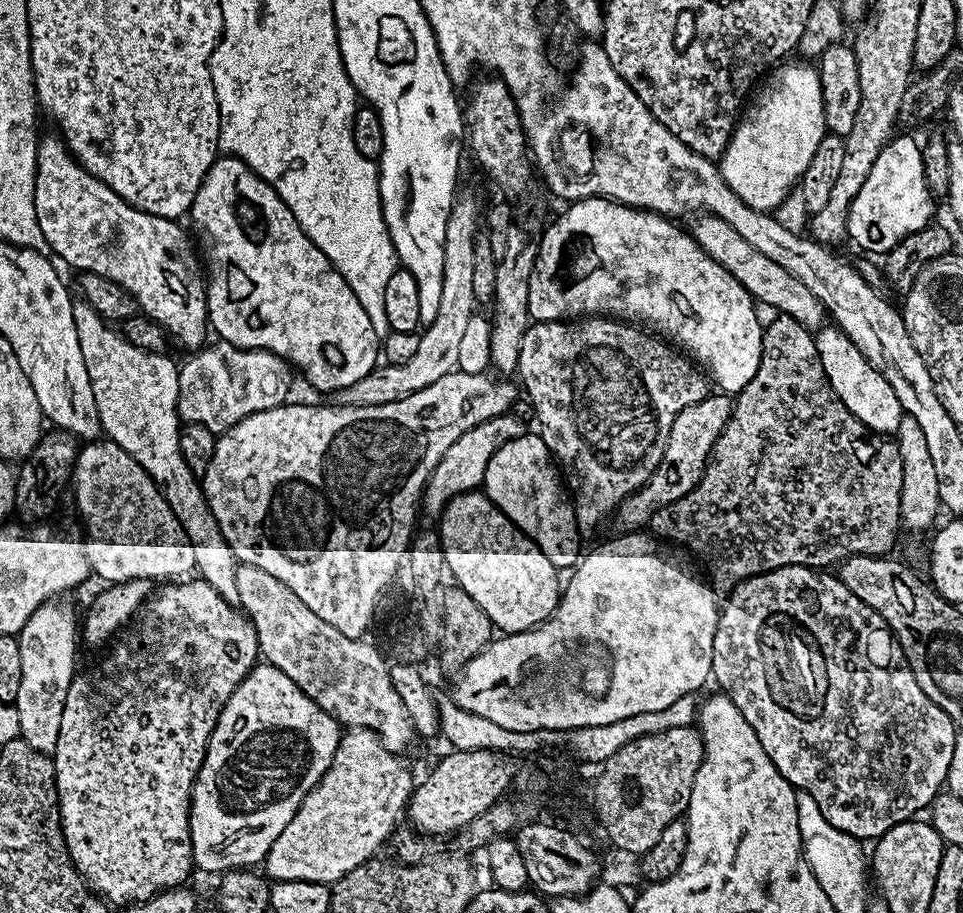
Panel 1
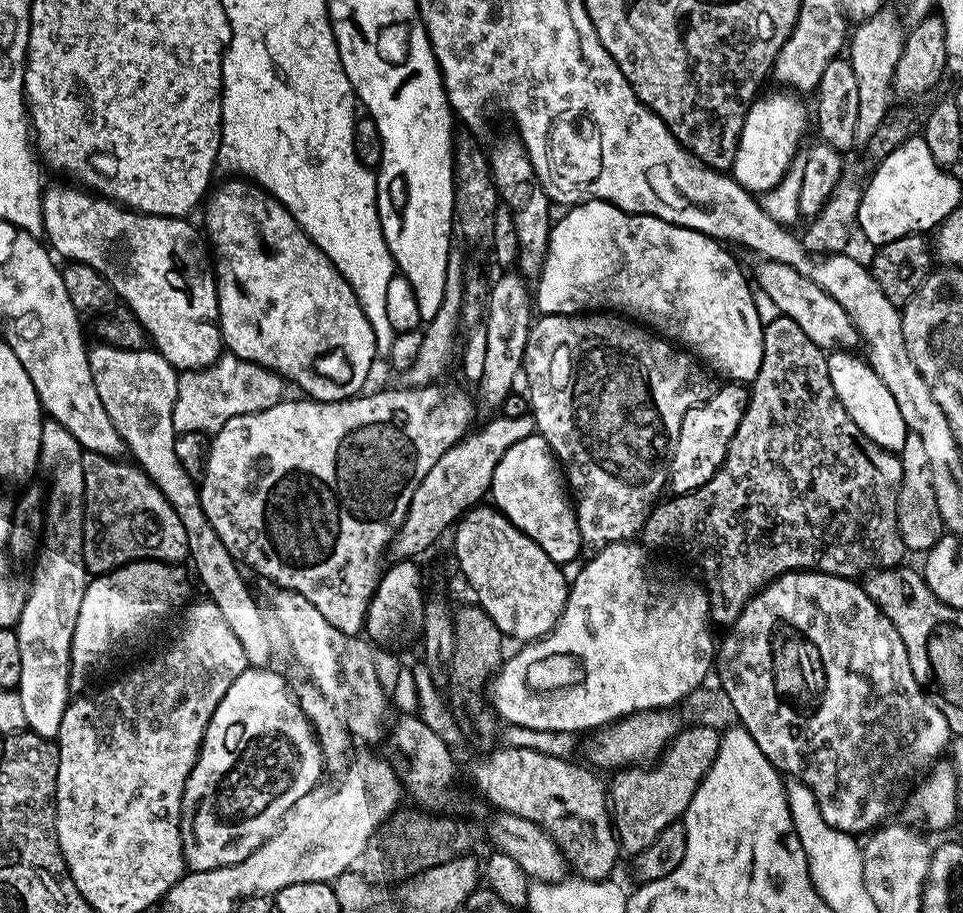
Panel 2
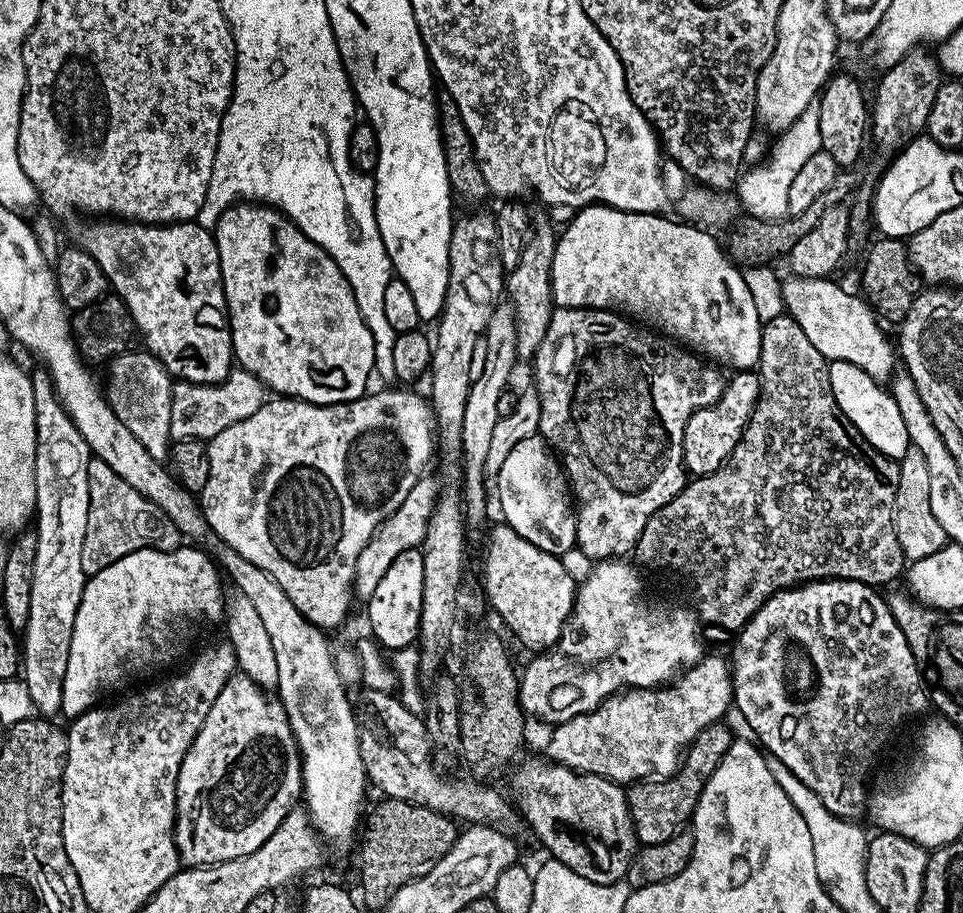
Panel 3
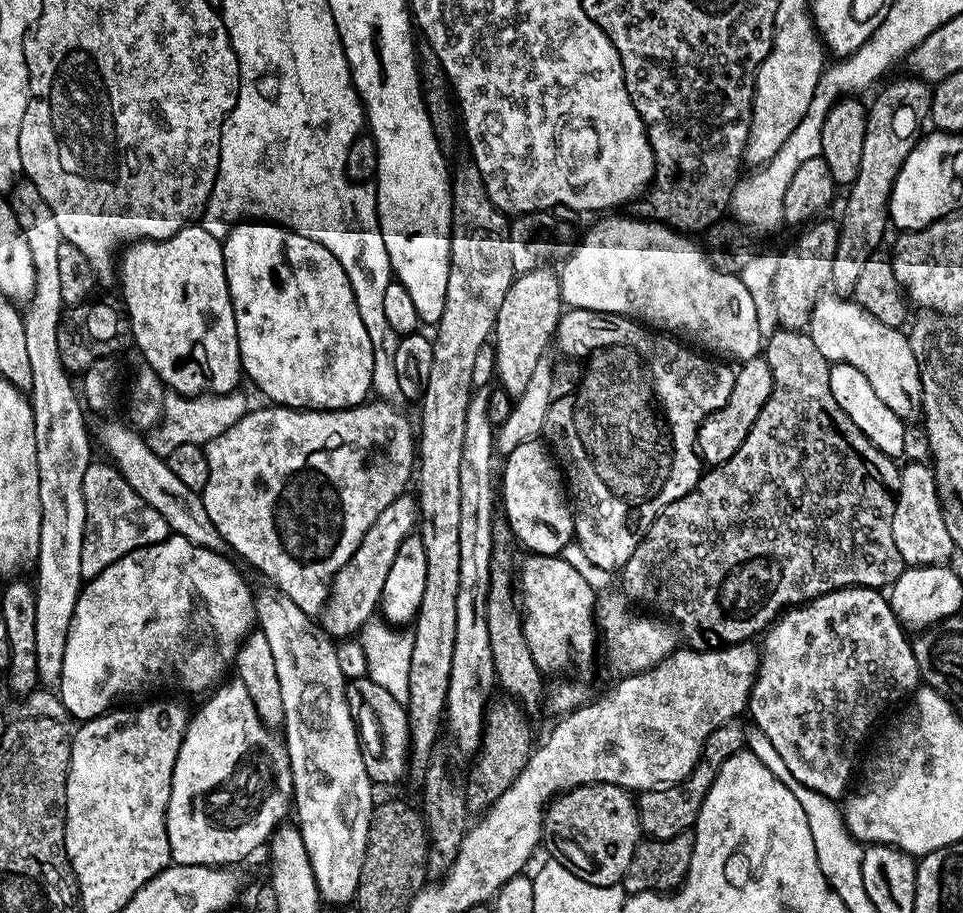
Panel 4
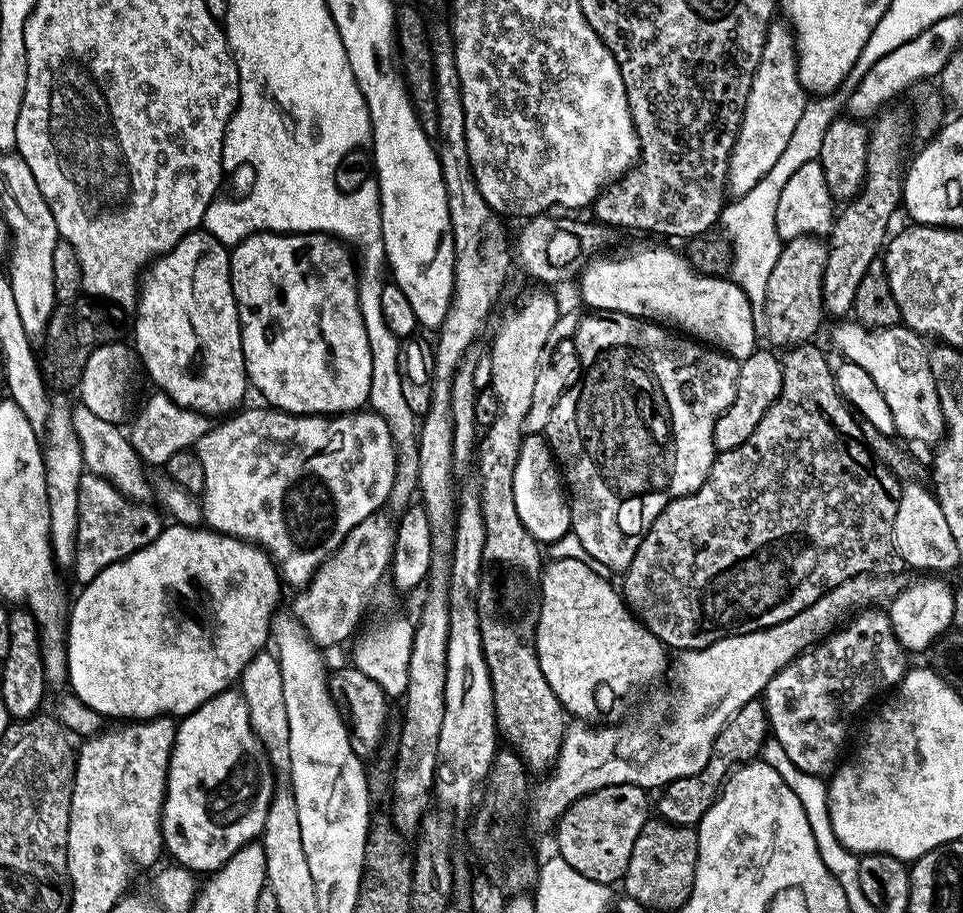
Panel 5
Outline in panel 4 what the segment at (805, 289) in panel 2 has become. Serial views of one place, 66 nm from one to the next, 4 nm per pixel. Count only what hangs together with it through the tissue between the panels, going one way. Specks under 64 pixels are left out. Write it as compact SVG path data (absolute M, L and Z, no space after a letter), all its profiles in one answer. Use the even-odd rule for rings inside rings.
M835 294L821 296L814 306L806 331L812 337L814 346L818 346L818 350L822 350L832 364L849 364L862 370L870 386L874 386L874 394L878 394L878 398L882 398L890 410L900 412L907 406L908 400L921 399L918 358L907 335L901 329L882 326L882 322L866 314L855 299Z

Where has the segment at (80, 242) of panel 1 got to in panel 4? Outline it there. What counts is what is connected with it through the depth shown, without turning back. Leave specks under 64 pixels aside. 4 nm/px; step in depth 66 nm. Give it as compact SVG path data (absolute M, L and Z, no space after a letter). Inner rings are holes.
M193 222L187 224L178 234L174 234L165 240L138 240L123 249L118 260L118 284L120 280L120 292L124 295L123 307L126 309L128 319L132 321L132 338L135 351L144 355L143 363L154 369L158 378L171 391L180 392L183 396L199 396L211 394L224 396L228 392L237 391L239 380L242 380L242 369L240 366L240 347L238 346L238 334L234 322L234 310L230 290L226 286L226 266L224 265L224 245L221 240L214 238L214 234L206 234L203 223Z

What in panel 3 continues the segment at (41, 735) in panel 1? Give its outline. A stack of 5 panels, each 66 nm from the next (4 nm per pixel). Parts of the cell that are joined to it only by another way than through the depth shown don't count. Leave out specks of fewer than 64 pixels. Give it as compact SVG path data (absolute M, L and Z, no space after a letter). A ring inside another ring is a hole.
M47 371L32 376L32 389L36 407L36 557L28 621L22 629L22 679L29 687L35 711L41 717L52 718L60 712L66 662L72 656L70 638L86 579L82 570L82 542L86 539L86 514L90 514L88 464L94 457L86 446L86 438L78 434L78 426L74 426L68 411L60 405Z

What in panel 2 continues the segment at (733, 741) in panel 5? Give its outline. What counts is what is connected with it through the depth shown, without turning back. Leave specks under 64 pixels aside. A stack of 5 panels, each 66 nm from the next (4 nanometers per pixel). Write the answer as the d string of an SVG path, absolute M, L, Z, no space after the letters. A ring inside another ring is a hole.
M708 722L696 724L685 732L684 729L677 731L651 766L625 766L613 775L616 777L612 784L610 780L607 785L608 798L616 835L625 853L646 850L646 846L683 817L714 758L718 758L721 735L721 729Z

